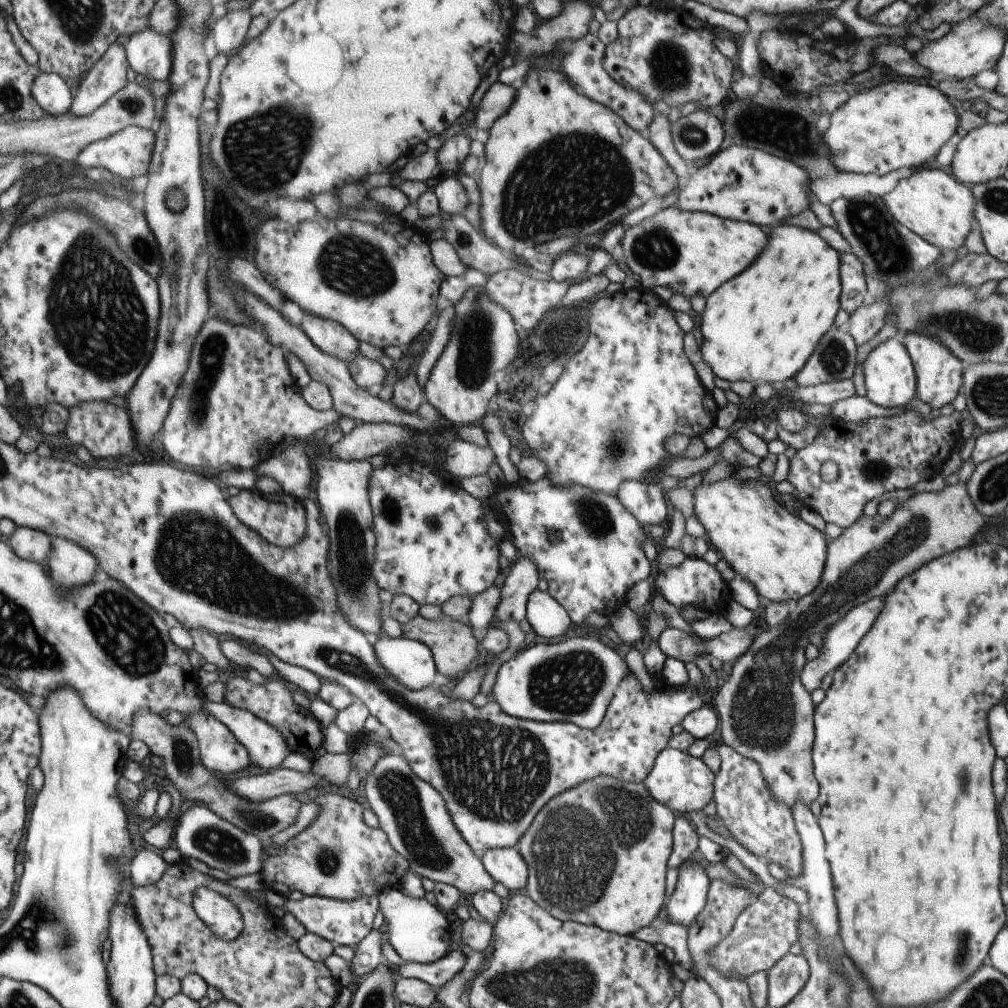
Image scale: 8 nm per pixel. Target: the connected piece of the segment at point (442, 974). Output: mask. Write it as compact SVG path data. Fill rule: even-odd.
M458 947L444 958L430 964L406 962L397 967L397 975L404 978L418 978L430 984L434 989L440 988L462 970L464 960L466 960L464 954Z

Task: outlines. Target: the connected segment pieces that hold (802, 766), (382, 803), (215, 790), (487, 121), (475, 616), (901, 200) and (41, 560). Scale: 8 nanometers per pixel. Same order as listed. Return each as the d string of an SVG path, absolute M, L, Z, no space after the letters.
M970 456L958 470L959 484L949 485L940 492L916 493L896 508L896 512L888 518L882 518L878 514L873 517L862 515L852 526L844 528L841 536L830 539L824 574L816 590L812 590L810 594L799 598L791 605L784 622L760 632L753 638L748 650L736 660L728 681L717 690L711 705L715 707L719 716L718 739L736 750L740 756L752 758L757 762L762 770L764 782L768 782L768 790L772 798L776 798L776 802L784 802L792 809L796 802L810 805L819 797L819 784L813 772L815 705L800 680L800 672L806 666L804 652L811 642L810 637L814 634L824 636L828 629L838 620L842 620L852 608L864 604L870 598L884 596L897 582L916 572L925 562L930 562L936 556L952 552L956 548L968 546L976 538L976 534L986 524L986 517L974 508L966 490L966 482L975 468L976 464Z
M400 752L388 753L376 762L374 770L362 782L360 798L374 811L380 828L391 845L408 860L414 874L430 878L434 883L450 884L462 895L472 896L474 892L494 888L495 880L458 832L442 795L416 776Z
M138 710L132 716L132 724L127 733L131 741L142 740L148 746L149 752L162 760L167 778L179 791L186 804L198 803L207 806L222 820L230 822L246 834L254 834L263 843L268 842L278 832L286 830L288 826L292 826L300 814L302 803L294 796L280 795L262 804L252 804L250 800L240 800L238 796L228 792L224 788L228 786L226 780L216 780L214 774L202 766L196 734L186 724L172 726L166 720L165 714L154 714L152 710Z
M499 81L492 84L485 92L485 96L481 99L480 105L475 114L476 126L482 130L489 131L492 124L496 122L496 118L502 116L509 109L510 104L514 102L516 96L516 85L507 86Z
M492 585L488 590L472 597L472 606L470 606L470 612L468 612L468 623L471 625L478 642L482 642L484 634L490 628L494 612L500 604L500 596L502 596L500 590L501 588L498 588L498 586Z
M941 169L912 171L908 178L900 179L882 200L892 218L943 251L958 250L960 246L964 246L976 223L976 198L972 194L972 188L958 182Z
M18 528L10 536L9 545L16 552L18 558L26 558L26 560L45 565L52 548L52 541L45 532L30 530L30 528Z

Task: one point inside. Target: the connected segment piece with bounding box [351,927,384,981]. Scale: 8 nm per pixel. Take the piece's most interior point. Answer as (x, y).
(368, 955)

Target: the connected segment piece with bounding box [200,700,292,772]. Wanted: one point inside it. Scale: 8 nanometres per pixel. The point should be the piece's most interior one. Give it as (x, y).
(264, 743)

